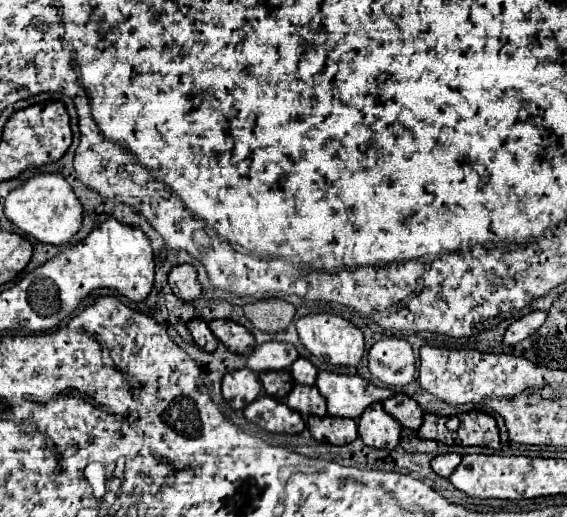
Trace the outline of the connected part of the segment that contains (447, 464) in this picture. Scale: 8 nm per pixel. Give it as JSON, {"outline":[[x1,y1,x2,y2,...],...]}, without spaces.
{"outline":[[438,454,434,460,432,460,432,470,440,476,450,476,456,466,460,464,462,456,460,454]]}

